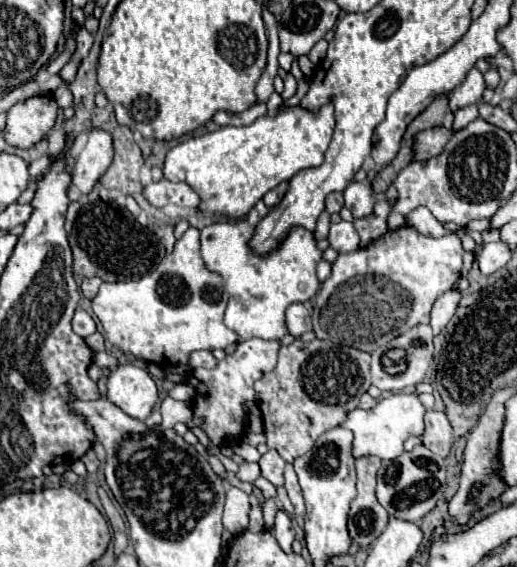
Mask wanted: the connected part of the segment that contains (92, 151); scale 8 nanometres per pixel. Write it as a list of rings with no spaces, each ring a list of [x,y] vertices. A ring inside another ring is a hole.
[[[92,128],[88,132],[86,148],[82,150],[82,154],[76,160],[72,184],[78,186],[84,194],[88,194],[92,190],[94,182],[112,164],[112,154],[114,154],[112,134],[108,134],[106,130],[100,130],[100,128]]]

